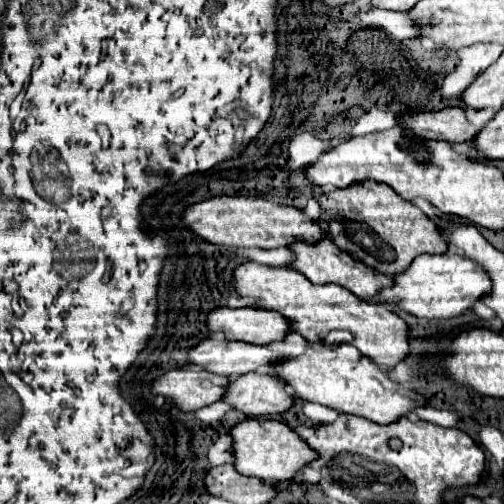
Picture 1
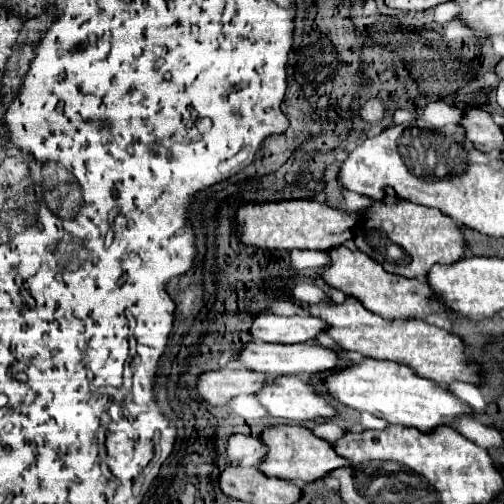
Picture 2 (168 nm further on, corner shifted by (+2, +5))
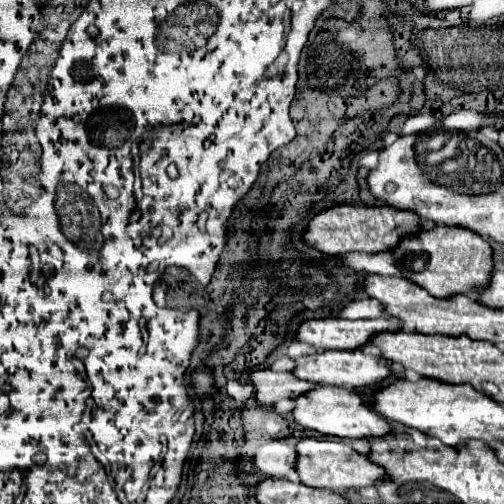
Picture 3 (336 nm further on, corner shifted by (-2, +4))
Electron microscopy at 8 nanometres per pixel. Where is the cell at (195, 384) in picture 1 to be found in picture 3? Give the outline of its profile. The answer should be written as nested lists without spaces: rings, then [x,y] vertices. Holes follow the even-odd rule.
[[[269,368],[251,372],[251,382],[257,388],[257,404],[271,406],[281,398],[297,398],[313,388],[311,382],[295,378],[293,372],[273,372]]]

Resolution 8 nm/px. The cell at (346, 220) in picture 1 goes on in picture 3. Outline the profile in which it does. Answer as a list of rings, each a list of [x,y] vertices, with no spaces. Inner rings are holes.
[[[435,226],[405,238],[395,250],[395,258],[405,276],[423,286],[437,298],[449,298],[451,294],[469,294],[487,288],[493,274],[493,248],[485,238],[467,228]]]

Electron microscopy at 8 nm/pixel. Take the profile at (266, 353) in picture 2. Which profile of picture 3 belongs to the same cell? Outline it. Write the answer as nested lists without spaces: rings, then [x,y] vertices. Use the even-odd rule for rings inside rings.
[[[327,350],[323,354],[313,354],[313,356],[303,356],[297,358],[297,368],[293,370],[295,376],[309,380],[313,384],[333,384],[333,386],[347,386],[347,388],[365,388],[365,386],[377,386],[381,384],[387,376],[391,376],[391,368],[381,362],[381,356],[373,354],[363,354],[361,350],[351,350],[351,352],[339,352],[339,350]]]

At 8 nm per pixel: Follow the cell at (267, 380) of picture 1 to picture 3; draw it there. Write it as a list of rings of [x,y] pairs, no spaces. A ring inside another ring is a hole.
[[[315,386],[307,394],[295,398],[293,418],[303,428],[337,438],[383,438],[393,434],[393,426],[383,416],[379,416],[361,394],[341,386]]]

